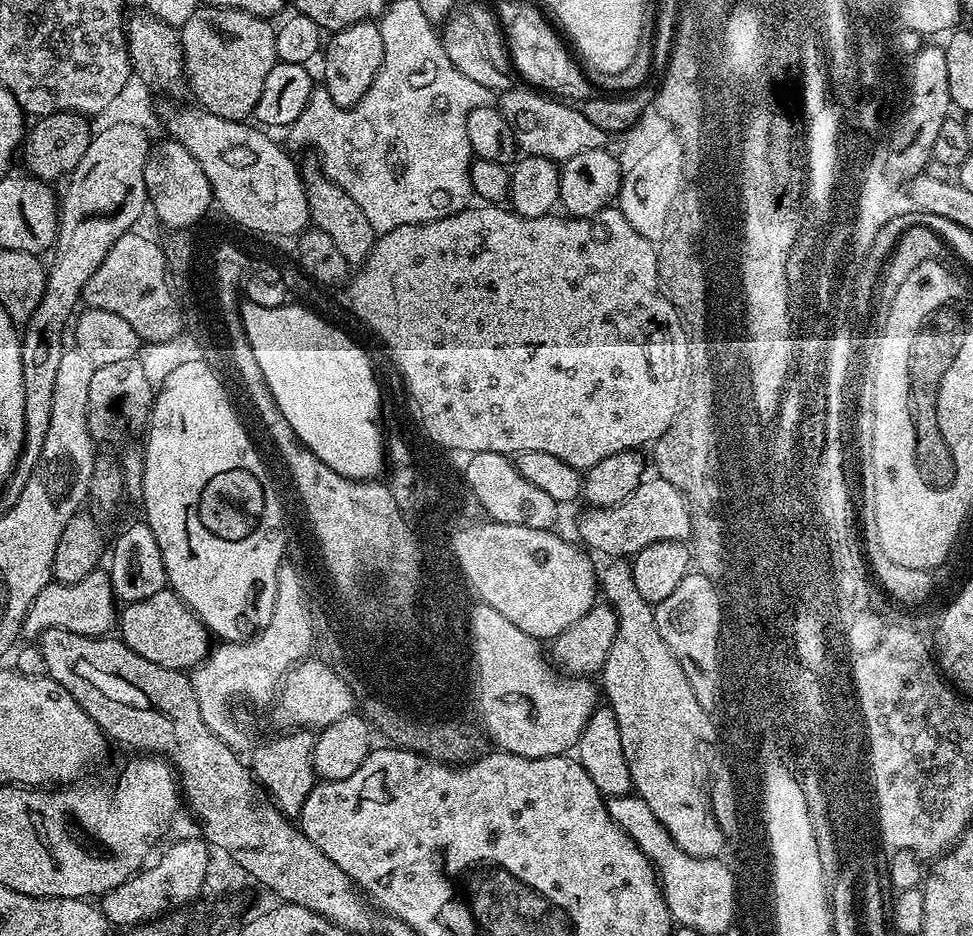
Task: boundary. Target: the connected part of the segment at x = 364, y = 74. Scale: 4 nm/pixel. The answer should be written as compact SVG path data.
M363 20L357 24L346 26L342 30L331 33L327 37L326 43L322 48L322 60L324 56L324 80L322 87L328 91L330 98L338 106L349 108L350 105L356 104L366 94L366 90L372 88L374 78L382 66L384 51L382 50L382 34L380 33L379 23L371 20Z

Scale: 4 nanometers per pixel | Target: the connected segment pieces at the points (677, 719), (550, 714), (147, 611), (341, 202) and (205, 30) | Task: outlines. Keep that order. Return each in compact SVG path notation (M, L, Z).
M616 558L605 564L608 565L604 569L601 567L598 572L598 588L603 599L616 612L618 630L614 634L614 646L610 646L610 654L606 654L602 669L602 692L603 695L604 692L608 695L607 707L612 708L614 718L618 718L618 734L622 734L622 754L626 754L626 766L630 770L635 795L644 799L654 818L658 818L670 838L674 838L674 842L682 850L686 850L686 854L719 857L724 848L725 829L711 808L711 796L706 794L705 785L712 728L709 728L708 720L705 720L700 708L697 708L698 698L694 698L694 690L690 690L690 682L686 682L686 674L682 674L678 658L670 654L670 646L666 646L666 642L662 642L662 634L658 634L653 605L648 604L634 586L631 563L624 558Z
M483 603L471 609L470 615L472 656L476 659L476 704L480 707L480 720L484 723L489 738L496 743L493 745L501 752L518 754L522 758L563 756L575 749L590 714L598 706L597 685L595 688L591 679L581 678L576 674L561 674L550 663L545 649L544 652L540 649L543 648L541 641L518 630L514 622L502 618L502 614L498 614L498 610L488 604Z
M171 590L153 594L150 598L142 598L142 602L127 605L118 616L118 636L126 646L134 650L134 654L142 654L142 658L150 658L150 662L158 662L158 666L170 670L191 670L204 661L210 651L208 629L193 614L191 608Z
M315 159L312 160L306 161L300 168L311 223L321 228L334 242L334 246L338 246L342 258L346 258L349 266L363 265L372 245L378 239L378 233L370 226L366 214L362 214L362 206L358 206L358 202L354 202L354 198L350 198L350 194L346 194L342 186L338 186L329 176L326 176L323 167Z
M200 6L194 14L190 14L190 18L179 29L181 50L184 52L184 70L186 73L187 87L192 87L192 92L196 95L195 103L204 111L214 114L218 118L226 118L227 120L247 121L249 117L255 113L258 98L262 98L262 86L266 86L266 74L270 74L270 70L278 62L276 59L276 47L274 46L274 38L276 37L276 29L271 19L263 16L255 16L241 8L214 8L211 6Z

